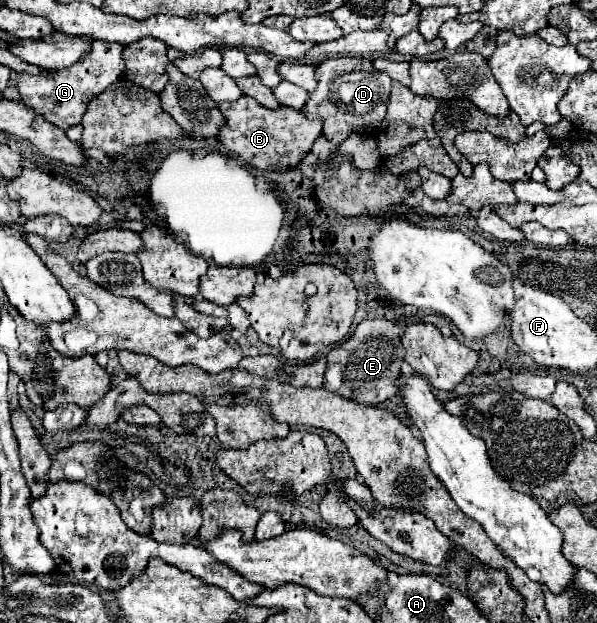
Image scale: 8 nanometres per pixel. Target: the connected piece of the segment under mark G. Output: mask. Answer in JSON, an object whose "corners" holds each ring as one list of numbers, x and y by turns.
{"corners":[[93,41,91,53,67,69,59,69,49,75,19,73,17,89,21,93,23,103,27,107,31,107,35,113,43,115,49,123,53,123,65,131,73,125,79,125,81,117,87,109,87,103,93,101,101,91,105,91,105,87,109,87,113,81,117,81,123,75,125,63,123,63,121,51,123,51,121,43]]}

